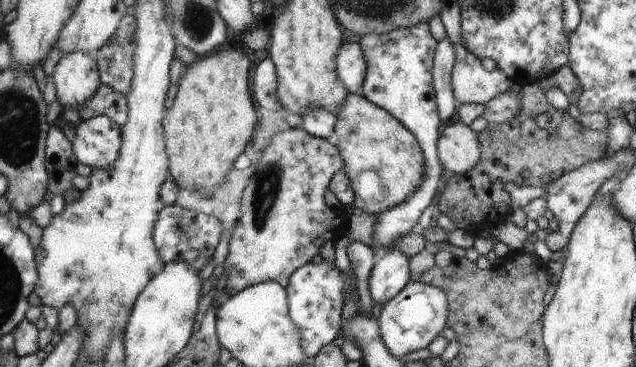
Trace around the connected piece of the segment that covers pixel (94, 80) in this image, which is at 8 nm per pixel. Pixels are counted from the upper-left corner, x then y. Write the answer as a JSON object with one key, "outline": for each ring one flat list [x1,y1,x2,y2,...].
{"outline":[[82,52,65,54,52,74,56,98,61,108,79,108,97,94,101,86,99,65,94,55]]}

